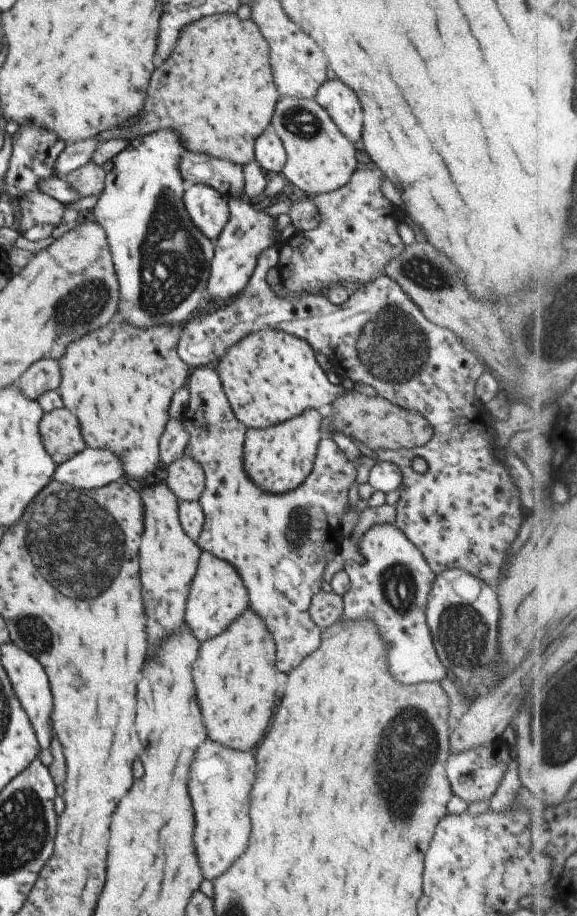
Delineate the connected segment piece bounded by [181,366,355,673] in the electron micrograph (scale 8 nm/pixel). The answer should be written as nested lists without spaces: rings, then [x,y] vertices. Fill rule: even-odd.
[[[198,367],[188,375],[185,387],[188,389],[188,403],[184,410],[181,422],[185,432],[187,432],[188,440],[183,451],[183,456],[189,457],[192,461],[197,463],[204,474],[204,487],[201,496],[198,498],[199,506],[202,508],[204,514],[204,523],[198,539],[195,541],[197,546],[203,551],[214,554],[215,557],[220,558],[222,561],[228,562],[237,571],[241,577],[245,590],[247,591],[248,607],[257,613],[262,621],[265,623],[266,629],[271,633],[275,645],[275,668],[279,672],[288,673],[293,670],[308,654],[311,654],[320,643],[320,628],[313,624],[313,621],[308,615],[308,606],[311,597],[320,590],[321,574],[326,564],[339,552],[340,539],[339,536],[339,519],[347,510],[349,504],[347,503],[347,490],[349,485],[355,478],[354,464],[339,450],[339,447],[333,442],[333,439],[327,433],[321,433],[320,439],[316,448],[314,461],[312,464],[311,472],[303,479],[303,482],[294,489],[288,490],[281,494],[267,493],[254,485],[246,476],[244,466],[242,465],[242,446],[244,443],[244,434],[246,433],[246,426],[239,422],[232,413],[229,401],[221,388],[217,373],[215,370],[207,367]]]

